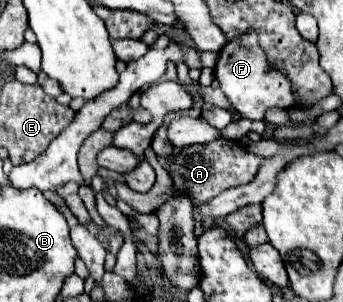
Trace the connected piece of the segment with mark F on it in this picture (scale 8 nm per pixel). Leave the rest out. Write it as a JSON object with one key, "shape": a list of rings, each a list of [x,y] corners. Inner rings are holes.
{"shape":[[[249,29],[245,35],[239,39],[233,39],[221,49],[217,67],[215,67],[215,77],[231,101],[231,105],[241,113],[241,117],[247,119],[263,119],[267,109],[279,107],[279,109],[289,109],[297,105],[297,97],[293,95],[291,79],[285,75],[285,71],[269,67],[269,61],[265,57],[265,51],[259,45],[257,33]]]}

